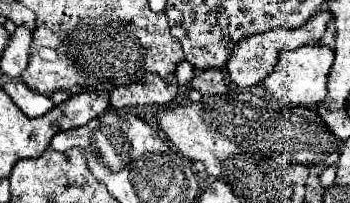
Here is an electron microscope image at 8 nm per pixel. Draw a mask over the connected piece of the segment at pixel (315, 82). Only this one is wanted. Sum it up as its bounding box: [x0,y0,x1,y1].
[261,44,333,106]

